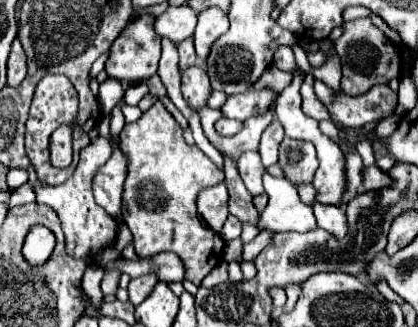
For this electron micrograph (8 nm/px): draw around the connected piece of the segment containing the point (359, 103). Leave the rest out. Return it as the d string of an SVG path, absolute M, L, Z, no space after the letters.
M315 80L315 94L329 110L331 122L341 130L357 130L367 122L387 118L397 106L397 92L387 84L377 84L367 94L353 98Z

